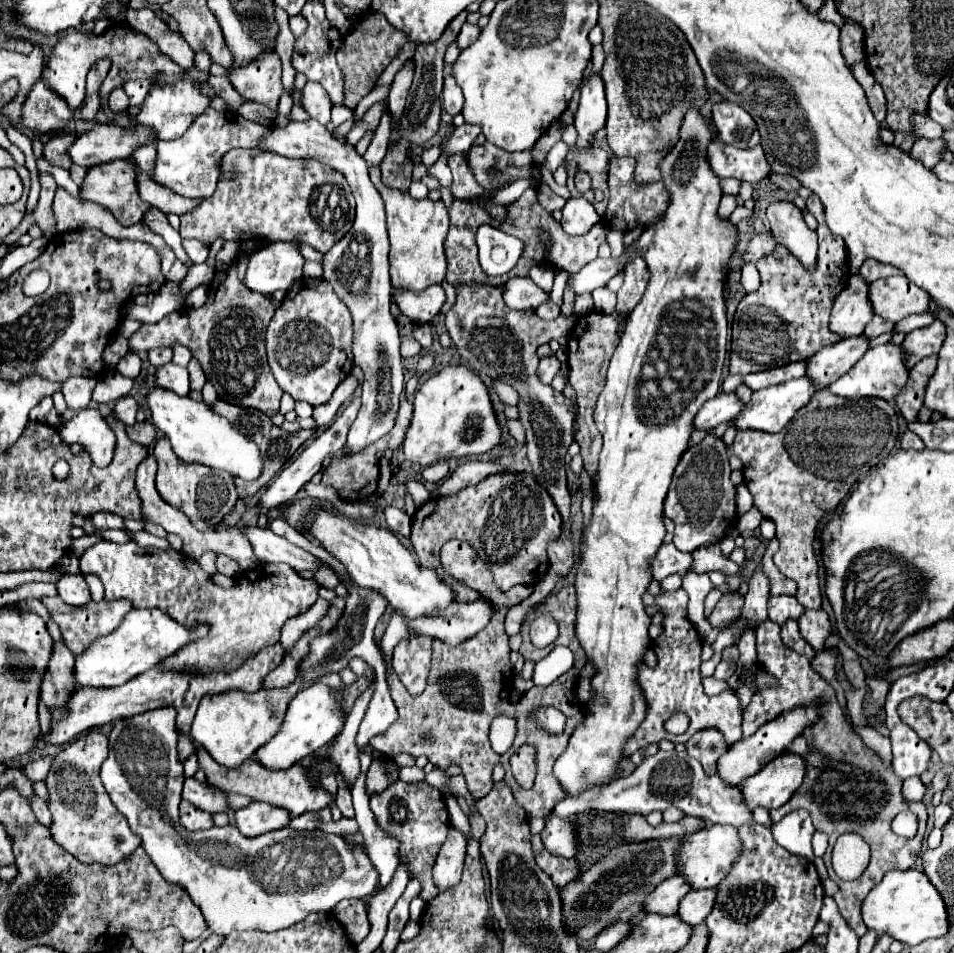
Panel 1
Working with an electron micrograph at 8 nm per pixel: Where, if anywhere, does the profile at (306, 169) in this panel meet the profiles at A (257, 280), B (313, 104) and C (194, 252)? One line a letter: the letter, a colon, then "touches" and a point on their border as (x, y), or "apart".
A: touches (286, 240)
B: apart
C: touches (197, 241)

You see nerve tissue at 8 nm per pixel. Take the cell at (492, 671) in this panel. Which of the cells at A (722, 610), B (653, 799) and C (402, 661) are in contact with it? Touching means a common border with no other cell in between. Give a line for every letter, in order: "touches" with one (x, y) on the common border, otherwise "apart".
A: apart
B: touches (555, 804)
C: touches (403, 683)

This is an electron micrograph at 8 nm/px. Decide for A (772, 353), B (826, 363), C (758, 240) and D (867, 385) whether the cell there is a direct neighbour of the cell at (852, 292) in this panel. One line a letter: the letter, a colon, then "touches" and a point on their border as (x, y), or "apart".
A: touches (830, 313)
B: touches (853, 335)
C: apart
D: apart

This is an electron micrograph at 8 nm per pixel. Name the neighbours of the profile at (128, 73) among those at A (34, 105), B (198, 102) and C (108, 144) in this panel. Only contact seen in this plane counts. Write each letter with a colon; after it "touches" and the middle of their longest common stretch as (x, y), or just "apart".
A: touches (57, 93)
B: touches (167, 86)
C: apart

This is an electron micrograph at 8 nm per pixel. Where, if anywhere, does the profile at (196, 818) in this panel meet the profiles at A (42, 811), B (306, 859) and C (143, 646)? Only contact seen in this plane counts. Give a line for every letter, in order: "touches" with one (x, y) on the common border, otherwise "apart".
A: apart
B: touches (186, 827)
C: apart

